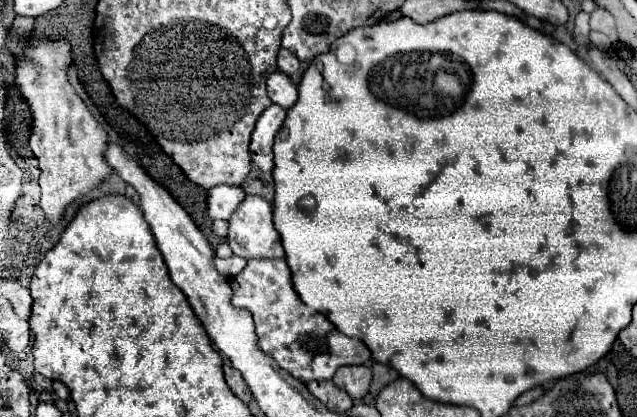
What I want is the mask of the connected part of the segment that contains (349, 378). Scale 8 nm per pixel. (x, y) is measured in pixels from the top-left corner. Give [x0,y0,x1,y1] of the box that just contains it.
[333,364,371,400]

